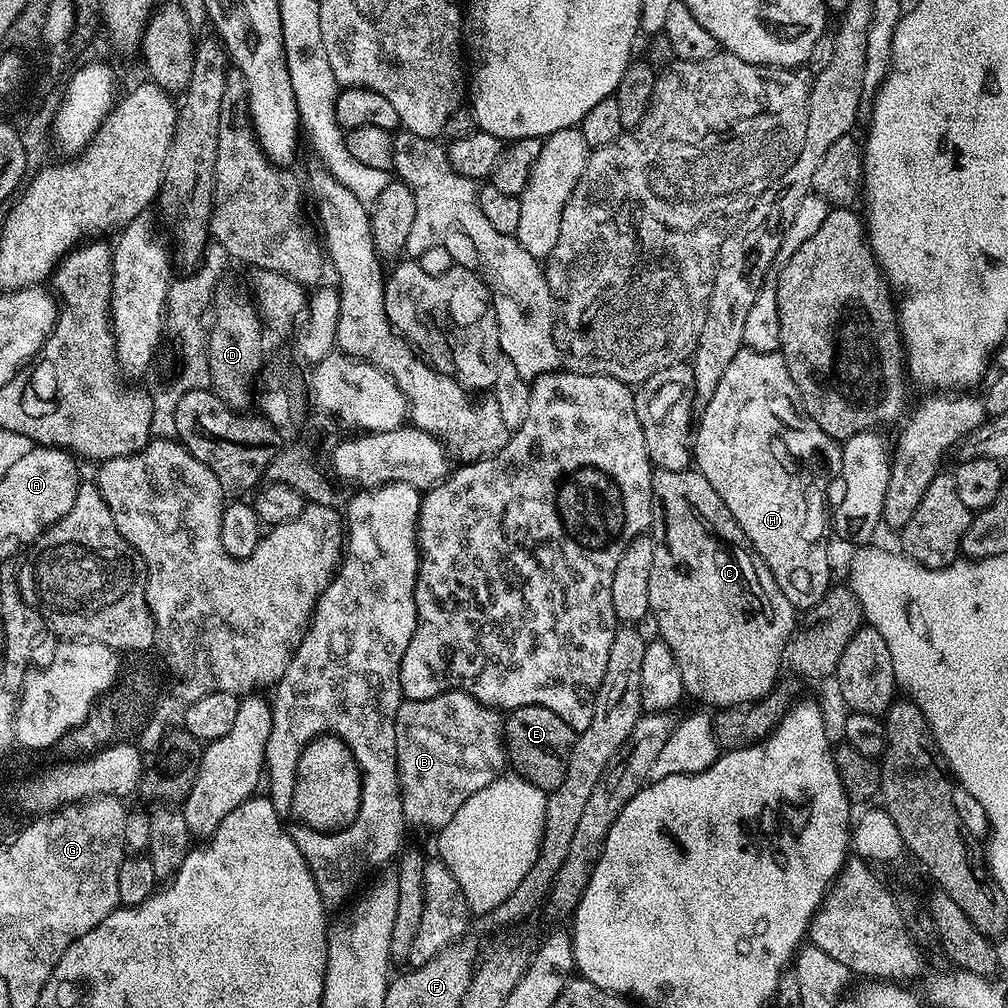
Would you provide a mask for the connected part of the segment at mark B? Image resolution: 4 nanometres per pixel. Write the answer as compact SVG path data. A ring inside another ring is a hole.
M443 692L429 700L405 699L396 715L396 773L400 776L400 801L409 829L445 828L468 796L478 794L501 775L506 764L502 747L502 716L465 692Z

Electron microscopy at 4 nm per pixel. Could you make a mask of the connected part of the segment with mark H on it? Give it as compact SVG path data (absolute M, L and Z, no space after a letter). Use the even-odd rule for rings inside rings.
M741 348L738 354L734 354L730 366L726 366L726 374L722 374L722 382L718 382L718 390L714 390L714 398L705 406L698 416L698 423L694 428L694 464L700 473L707 478L710 486L718 490L722 502L734 514L738 526L744 532L744 539L752 546L752 551L762 558L764 565L770 570L774 582L786 594L792 607L797 610L813 608L833 587L832 564L828 561L828 544L824 539L830 536L830 504L828 508L828 476L824 473L824 460L819 456L820 448L836 448L837 440L830 438L806 413L800 402L800 391L794 386L794 378L790 378L790 370L786 370L786 362L779 352L756 352L753 348Z

